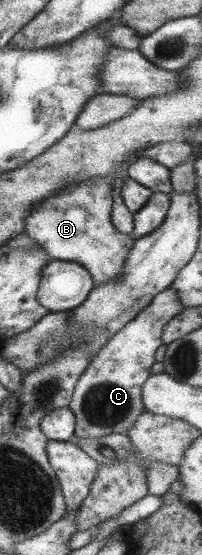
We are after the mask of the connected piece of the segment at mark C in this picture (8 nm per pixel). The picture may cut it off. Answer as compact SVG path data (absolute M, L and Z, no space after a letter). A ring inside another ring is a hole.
M165 288L100 347L99 353L90 359L85 372L77 380L68 405L74 416L72 440L75 437L125 434L137 417L144 413L141 387L150 377L155 349L161 347L161 334L165 325L183 308L174 289Z

